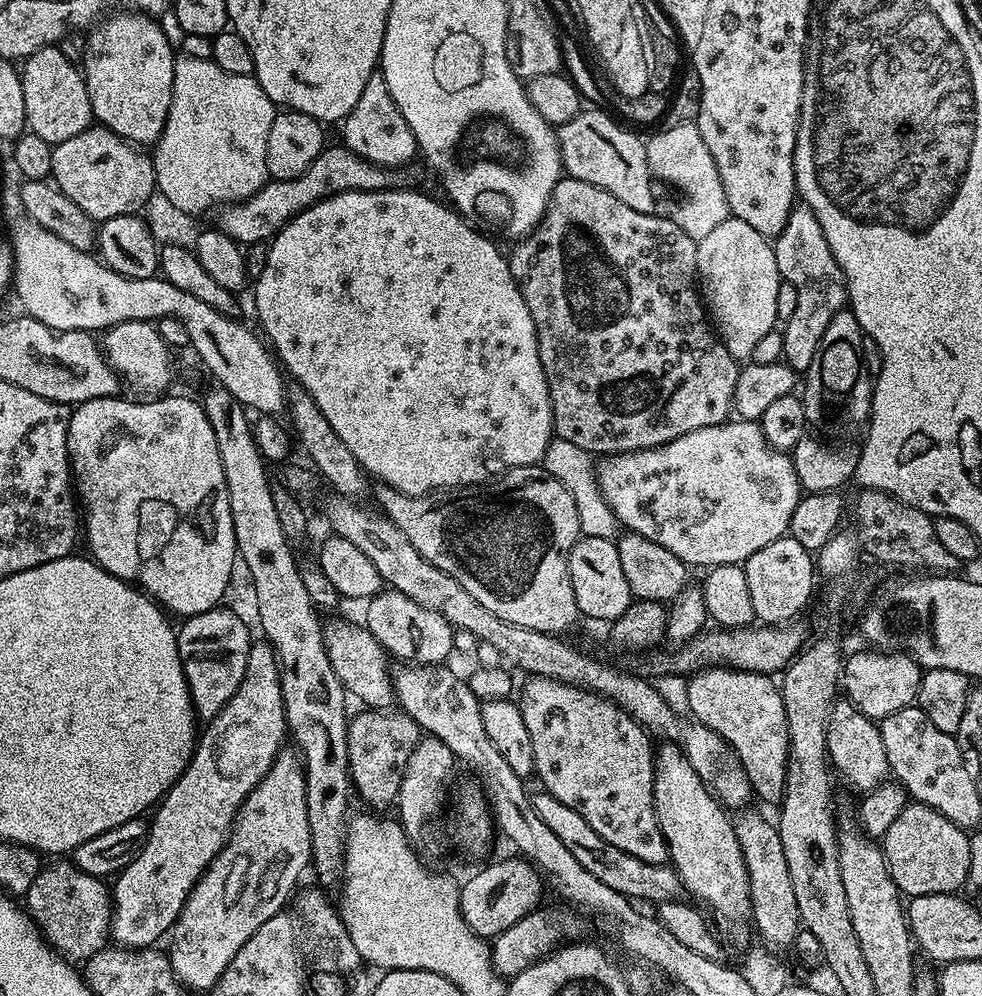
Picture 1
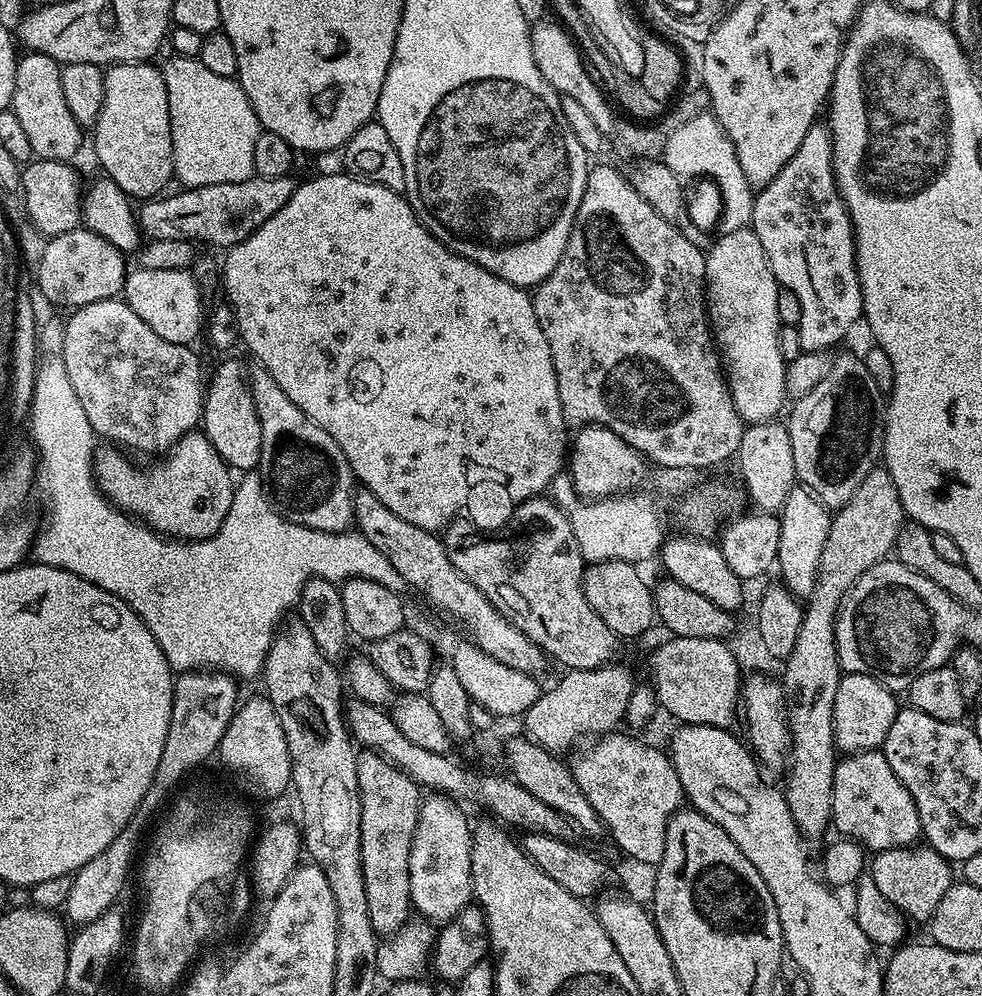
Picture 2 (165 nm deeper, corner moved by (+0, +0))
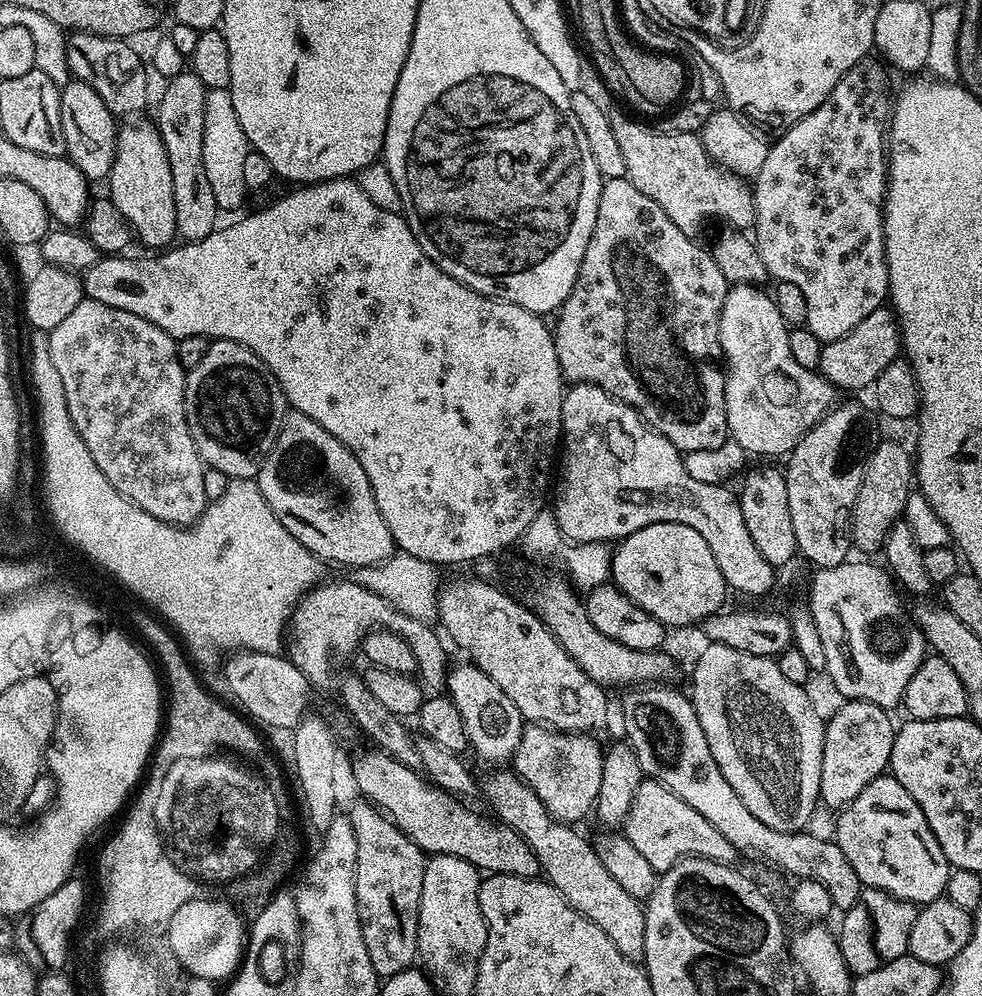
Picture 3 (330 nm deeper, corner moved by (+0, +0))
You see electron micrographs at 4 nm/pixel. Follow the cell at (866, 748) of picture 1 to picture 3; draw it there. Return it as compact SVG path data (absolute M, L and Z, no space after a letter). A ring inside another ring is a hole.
M891 774L874 778L850 802L847 808L839 813L836 820L834 839L842 854L846 854L846 862L854 866L854 874L860 879L864 888L876 888L899 900L905 900L917 906L923 906L941 899L946 890L946 882L950 865L946 854L942 854L942 846L938 846L938 838L934 838L934 830L926 822L926 814L918 810L918 802L906 794L906 786L898 782Z

